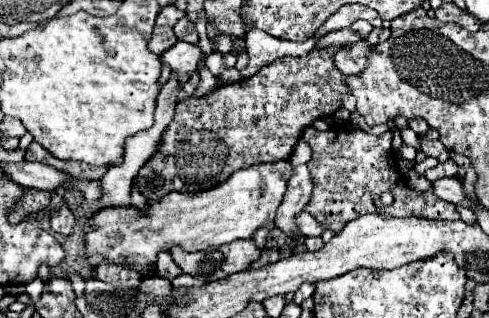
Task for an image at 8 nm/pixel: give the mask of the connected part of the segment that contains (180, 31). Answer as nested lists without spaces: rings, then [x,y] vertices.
[[[181,18],[177,24],[175,24],[175,36],[183,42],[191,42],[191,44],[197,44],[199,36],[197,36],[197,30],[195,30],[195,24],[189,20],[189,18]]]

